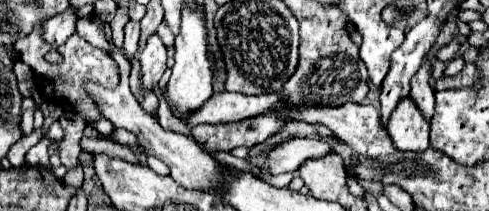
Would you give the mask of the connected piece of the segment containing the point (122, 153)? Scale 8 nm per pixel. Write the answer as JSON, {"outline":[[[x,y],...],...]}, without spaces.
{"outline":[[[83,137],[80,141],[80,146],[83,151],[93,152],[96,154],[104,153],[132,164],[142,163],[138,156],[127,146],[114,143],[111,140]]]}

